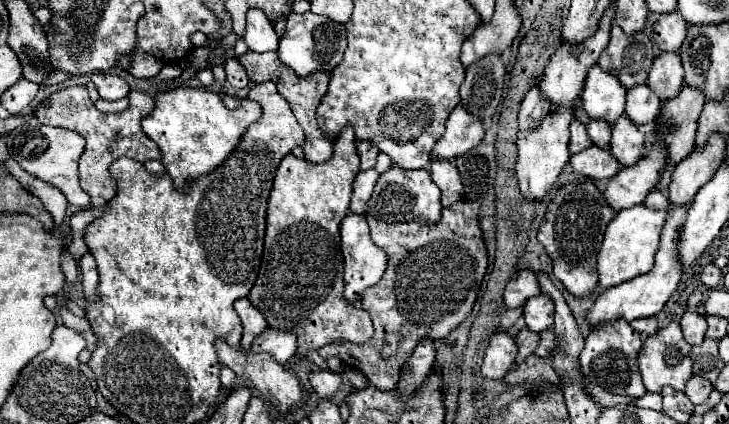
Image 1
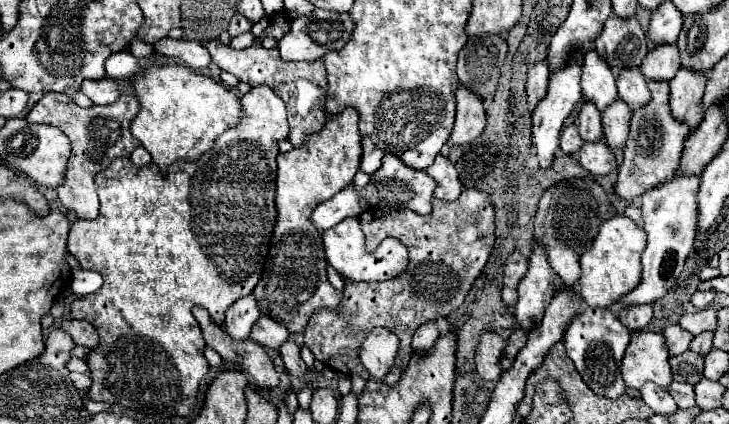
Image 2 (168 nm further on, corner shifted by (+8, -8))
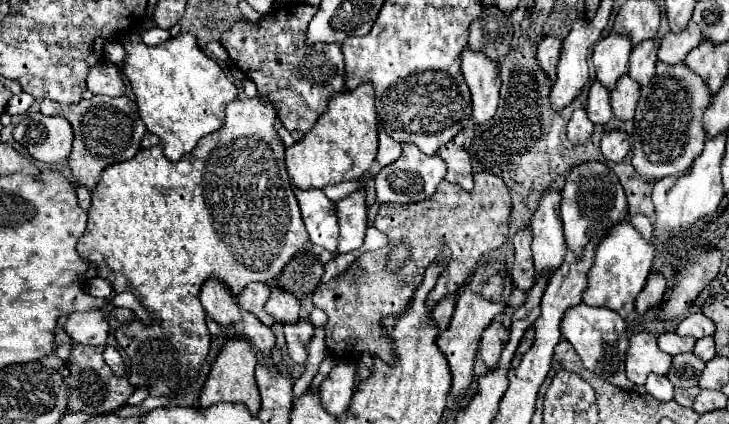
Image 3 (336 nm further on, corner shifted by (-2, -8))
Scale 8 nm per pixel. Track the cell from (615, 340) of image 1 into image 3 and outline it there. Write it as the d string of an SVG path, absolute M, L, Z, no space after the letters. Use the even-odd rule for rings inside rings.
M580 303L576 307L570 307L564 313L564 319L560 323L562 337L572 343L576 353L580 355L586 369L596 371L596 375L620 389L632 389L634 383L628 381L624 373L624 355L628 349L628 335L626 335L626 321L612 309L596 309L588 307L586 303Z

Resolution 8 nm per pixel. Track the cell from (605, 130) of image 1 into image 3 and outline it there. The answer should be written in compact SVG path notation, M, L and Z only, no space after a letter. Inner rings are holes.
M592 83L590 91L588 91L588 105L586 111L592 119L594 125L604 125L610 121L612 117L612 109L610 109L610 91L604 89L600 83Z

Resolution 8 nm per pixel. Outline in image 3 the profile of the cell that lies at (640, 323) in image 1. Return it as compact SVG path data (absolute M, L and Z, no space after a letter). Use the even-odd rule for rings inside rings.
M650 271L644 289L640 291L640 295L636 297L636 313L644 313L650 307L658 305L664 297L666 291L666 279L664 279L664 271Z

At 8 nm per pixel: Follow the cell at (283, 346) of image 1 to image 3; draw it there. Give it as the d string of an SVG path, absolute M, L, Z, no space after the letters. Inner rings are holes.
M272 281L268 287L270 297L266 301L266 311L280 323L294 323L300 311L300 301L294 295L288 295L288 291L280 291L280 287L276 287L276 281Z

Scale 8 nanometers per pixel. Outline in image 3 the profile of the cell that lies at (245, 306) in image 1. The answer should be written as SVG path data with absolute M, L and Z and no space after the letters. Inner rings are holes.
M250 283L238 295L238 305L242 309L246 309L246 311L252 311L262 323L266 323L268 327L272 327L274 325L274 319L272 319L272 315L268 315L264 311L266 299L268 299L268 287L264 283Z

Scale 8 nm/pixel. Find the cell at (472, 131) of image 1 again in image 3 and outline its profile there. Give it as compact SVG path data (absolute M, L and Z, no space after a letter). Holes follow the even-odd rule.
M464 47L462 51L462 73L472 93L472 115L476 123L492 119L498 107L500 77L498 65L492 63L482 51Z

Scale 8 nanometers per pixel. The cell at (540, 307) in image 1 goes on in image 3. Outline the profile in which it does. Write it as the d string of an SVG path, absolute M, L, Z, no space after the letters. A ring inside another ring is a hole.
M546 189L538 201L536 213L530 219L536 275L546 271L546 277L550 277L564 259L566 241L560 227L558 209L560 209L560 191Z

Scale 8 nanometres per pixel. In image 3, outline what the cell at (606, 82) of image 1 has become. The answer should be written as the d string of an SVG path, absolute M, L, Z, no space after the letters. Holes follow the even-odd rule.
M610 35L602 37L592 53L592 61L596 67L596 79L612 91L616 81L628 71L628 57L632 51L632 43L628 35Z

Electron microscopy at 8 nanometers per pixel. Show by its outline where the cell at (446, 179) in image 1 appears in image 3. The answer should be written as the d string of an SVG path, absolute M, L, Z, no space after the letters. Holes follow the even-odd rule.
M454 141L446 143L444 147L438 149L438 155L446 161L448 173L446 179L450 183L458 183L462 189L472 191L472 165L470 165L470 155L462 147L456 147Z

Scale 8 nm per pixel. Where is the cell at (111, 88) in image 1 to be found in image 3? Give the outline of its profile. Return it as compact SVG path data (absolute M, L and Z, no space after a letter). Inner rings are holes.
M102 59L102 63L96 63L88 71L86 83L88 83L88 89L94 95L120 97L120 95L124 95L124 89L126 89L118 67L112 61L108 61L108 59Z

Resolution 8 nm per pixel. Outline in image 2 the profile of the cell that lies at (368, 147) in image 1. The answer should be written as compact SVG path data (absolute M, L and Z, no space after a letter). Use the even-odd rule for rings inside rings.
M364 137L362 139L362 161L360 161L360 169L368 175L372 175L376 169L380 169L382 165L382 157L384 157L384 151L378 149L372 139Z

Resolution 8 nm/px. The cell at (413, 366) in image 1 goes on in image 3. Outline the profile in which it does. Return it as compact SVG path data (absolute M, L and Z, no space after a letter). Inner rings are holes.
M446 295L444 299L440 299L440 303L436 303L432 315L434 315L434 321L436 321L440 331L444 331L450 325L450 319L452 319L452 313L454 313L454 305L456 305L456 297L454 295Z

